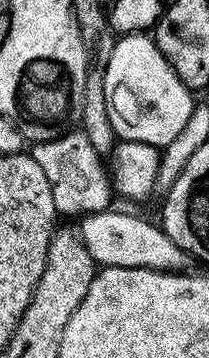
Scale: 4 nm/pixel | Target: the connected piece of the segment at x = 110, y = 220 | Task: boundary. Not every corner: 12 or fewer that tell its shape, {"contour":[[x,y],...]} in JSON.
{"contour":[[108,208],[79,235],[96,265],[180,272],[160,223]]}

